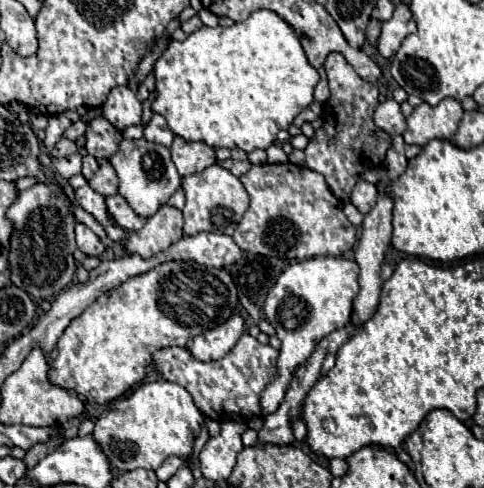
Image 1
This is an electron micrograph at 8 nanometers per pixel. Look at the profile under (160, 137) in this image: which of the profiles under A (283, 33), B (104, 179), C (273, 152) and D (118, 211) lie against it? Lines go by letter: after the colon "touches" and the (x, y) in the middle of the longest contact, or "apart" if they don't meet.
A: touches (166, 122)
B: apart
C: apart
D: apart

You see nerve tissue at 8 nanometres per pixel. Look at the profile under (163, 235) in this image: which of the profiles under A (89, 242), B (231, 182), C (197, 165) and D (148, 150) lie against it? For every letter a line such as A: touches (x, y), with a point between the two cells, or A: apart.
A: apart
B: touches (183, 222)
C: apart
D: touches (156, 211)

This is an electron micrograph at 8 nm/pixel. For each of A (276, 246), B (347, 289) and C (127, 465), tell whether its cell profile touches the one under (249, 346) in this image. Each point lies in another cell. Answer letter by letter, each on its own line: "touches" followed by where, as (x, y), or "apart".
A: apart
B: touches (268, 382)
C: touches (188, 393)

